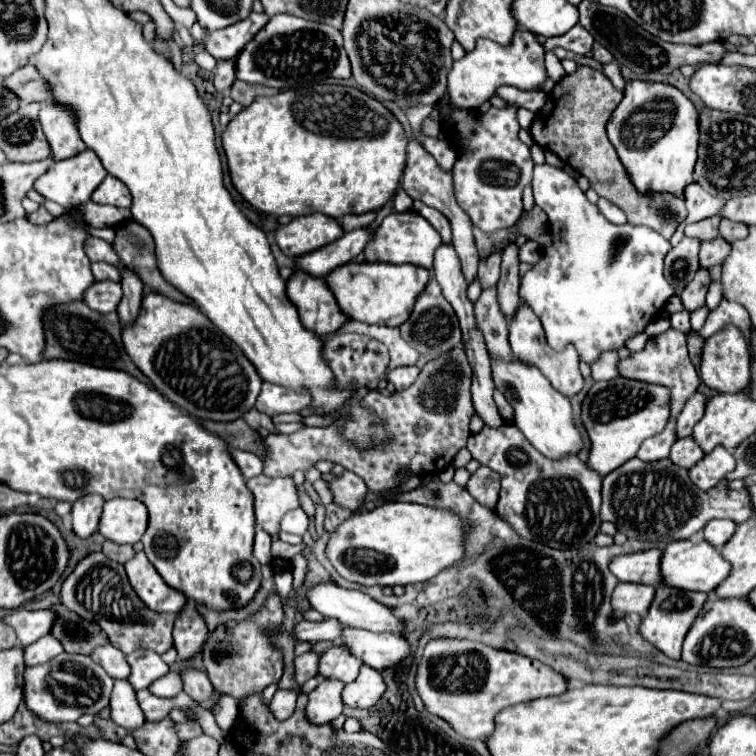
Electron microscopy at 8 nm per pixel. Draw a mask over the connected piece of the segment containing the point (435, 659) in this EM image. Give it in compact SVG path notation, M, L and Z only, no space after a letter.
M431 640L423 650L423 658L419 662L417 690L425 702L425 708L431 714L447 720L461 736L487 740L491 732L495 732L495 716L499 714L499 710L527 700L563 694L567 690L567 678L561 672L555 672L551 666L517 652L495 650L473 640Z

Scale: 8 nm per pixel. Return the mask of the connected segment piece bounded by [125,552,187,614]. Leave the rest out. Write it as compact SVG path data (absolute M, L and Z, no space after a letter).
M145 552L135 554L125 564L125 570L127 570L129 582L135 590L135 594L153 612L173 612L173 614L177 614L183 608L183 604L187 602L187 598L179 590L171 588L159 576L159 572L149 564Z

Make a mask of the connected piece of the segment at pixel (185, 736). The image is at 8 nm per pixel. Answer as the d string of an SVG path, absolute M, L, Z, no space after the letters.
M197 722L175 723L175 728L177 728L177 734L181 740L181 744L185 742L185 746L187 746L187 741L203 733L201 726Z

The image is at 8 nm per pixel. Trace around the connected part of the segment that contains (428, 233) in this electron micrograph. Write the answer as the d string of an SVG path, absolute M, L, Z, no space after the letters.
M413 210L401 212L401 214L393 212L381 222L379 228L375 228L375 232L365 248L365 260L367 262L391 262L391 264L407 264L409 262L409 264L431 270L435 248L439 248L439 244L443 244L439 232L435 232L435 228L431 228L431 224L427 220L423 220L423 216L419 216Z

